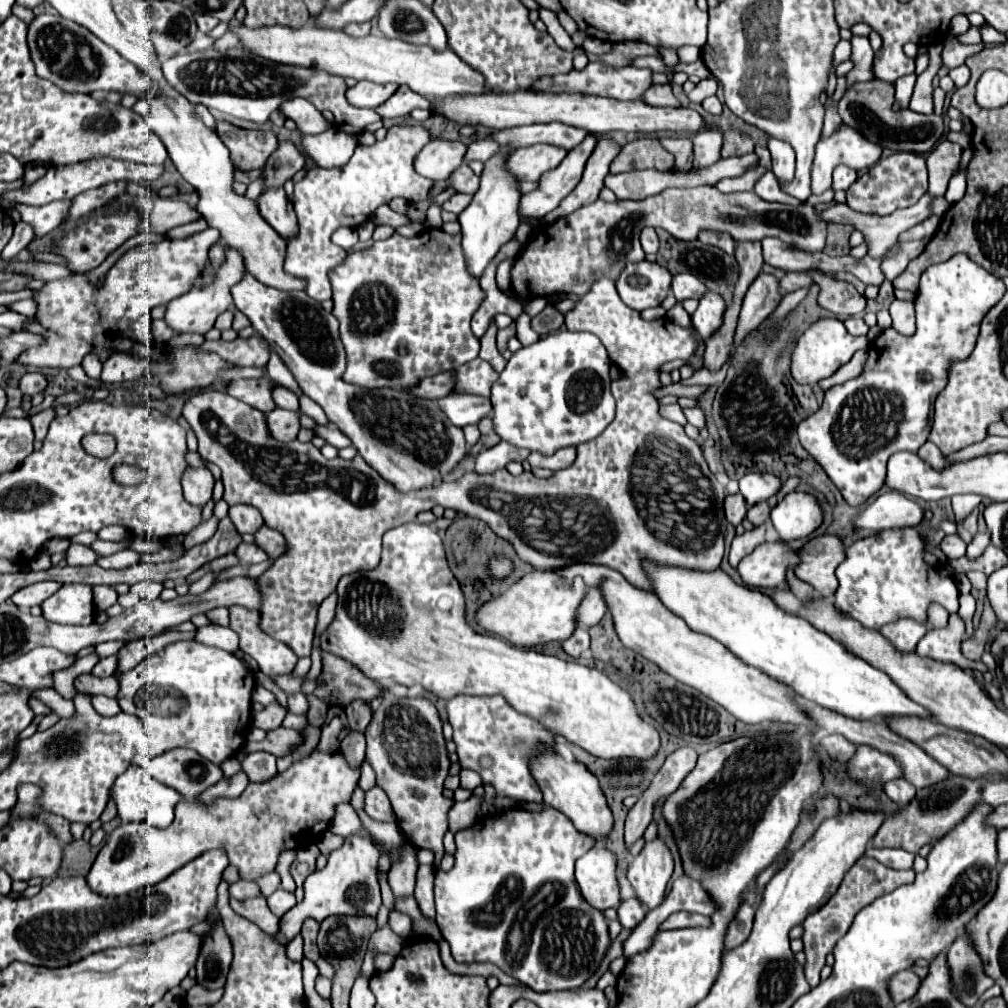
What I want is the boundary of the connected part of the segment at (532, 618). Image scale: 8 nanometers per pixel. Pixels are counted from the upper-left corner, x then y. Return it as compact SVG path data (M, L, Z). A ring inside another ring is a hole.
M531 571L523 579L519 579L507 593L501 597L485 603L477 619L479 623L505 637L509 643L517 647L533 647L537 643L549 643L549 641L565 641L569 639L577 629L577 609L587 593L585 581L581 577L575 577L573 583L567 583L557 573L545 573L545 571Z

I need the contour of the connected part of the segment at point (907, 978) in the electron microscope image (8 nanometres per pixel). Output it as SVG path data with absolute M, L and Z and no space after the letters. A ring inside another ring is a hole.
M905 969L905 971L899 971L891 981L889 981L889 989L893 993L893 1001L895 1005L909 999L909 995L915 995L917 989L921 987L921 981L919 975L911 969Z

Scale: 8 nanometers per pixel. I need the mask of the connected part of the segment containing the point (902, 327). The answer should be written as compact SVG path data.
M893 301L889 307L889 313L893 317L893 329L901 335L910 336L916 330L915 310L913 301Z

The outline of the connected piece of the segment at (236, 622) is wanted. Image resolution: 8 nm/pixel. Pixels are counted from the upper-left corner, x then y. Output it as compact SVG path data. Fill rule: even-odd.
M235 605L229 607L229 617L231 617L229 627L241 639L241 651L251 655L265 675L273 675L275 671L287 673L295 669L297 655L285 643L267 637L267 633L259 627L257 611L249 611Z

